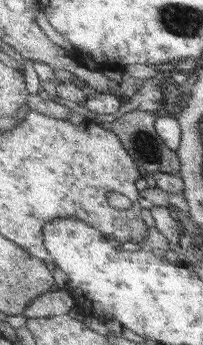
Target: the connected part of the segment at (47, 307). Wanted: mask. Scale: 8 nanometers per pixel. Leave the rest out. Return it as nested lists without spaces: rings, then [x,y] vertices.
[[[58,289],[47,292],[33,300],[24,315],[27,318],[50,318],[71,314],[73,308],[77,307],[75,297],[68,289]]]

